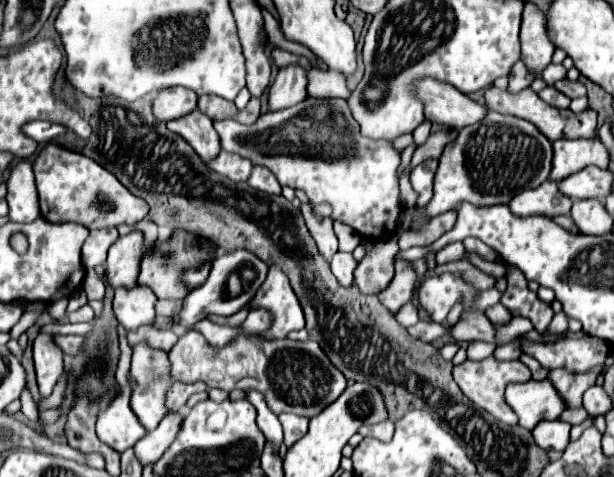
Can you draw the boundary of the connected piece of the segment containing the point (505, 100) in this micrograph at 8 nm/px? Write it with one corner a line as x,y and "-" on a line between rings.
490,85
486,89
484,97
486,97
486,105
492,111
514,115
514,117
520,117
520,119
526,119
526,121
534,123
550,141
556,141
560,137
578,139
578,137
594,137
596,135
596,111
594,109
586,109
582,113
572,113
570,109
556,109
556,107
544,103
532,89
524,89
524,91
514,95
506,89
498,89
496,85

